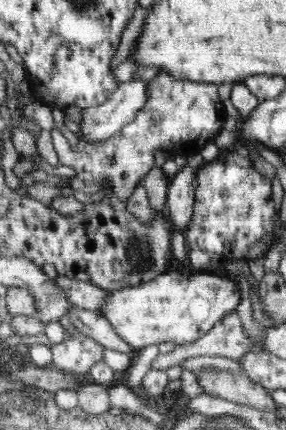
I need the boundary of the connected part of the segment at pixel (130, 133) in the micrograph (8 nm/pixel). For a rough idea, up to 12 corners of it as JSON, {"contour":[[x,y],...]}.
{"contour":[[148,81],[136,117],[59,164],[126,202],[157,151],[198,159],[228,115],[215,84]]}

